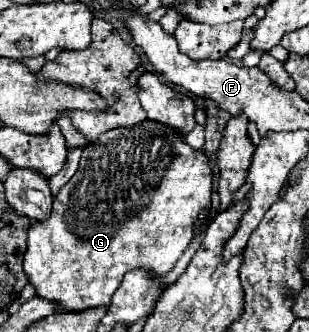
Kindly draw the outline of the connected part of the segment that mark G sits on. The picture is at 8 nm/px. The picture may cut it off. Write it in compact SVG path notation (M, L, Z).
M145 119L139 125L113 129L113 131L107 131L107 133L99 135L97 141L83 147L79 169L73 175L73 179L69 179L69 183L65 183L65 187L61 187L61 191L55 195L49 219L45 219L41 223L31 223L31 227L29 227L29 241L27 241L23 267L25 267L25 273L27 273L29 281L35 285L37 295L55 301L61 307L61 311L81 311L81 309L89 309L89 307L97 307L97 305L109 307L111 297L117 291L117 287L121 285L121 279L127 271L131 271L135 267L145 267L155 275L169 273L173 269L173 265L177 263L177 259L181 257L183 249L193 239L193 231L195 231L195 225L197 225L199 211L205 205L209 205L209 201L211 201L211 181L213 181L213 173L211 173L211 163L209 163L205 151L189 147L183 141L183 135L179 131L173 131L169 125L161 125L157 121Z

